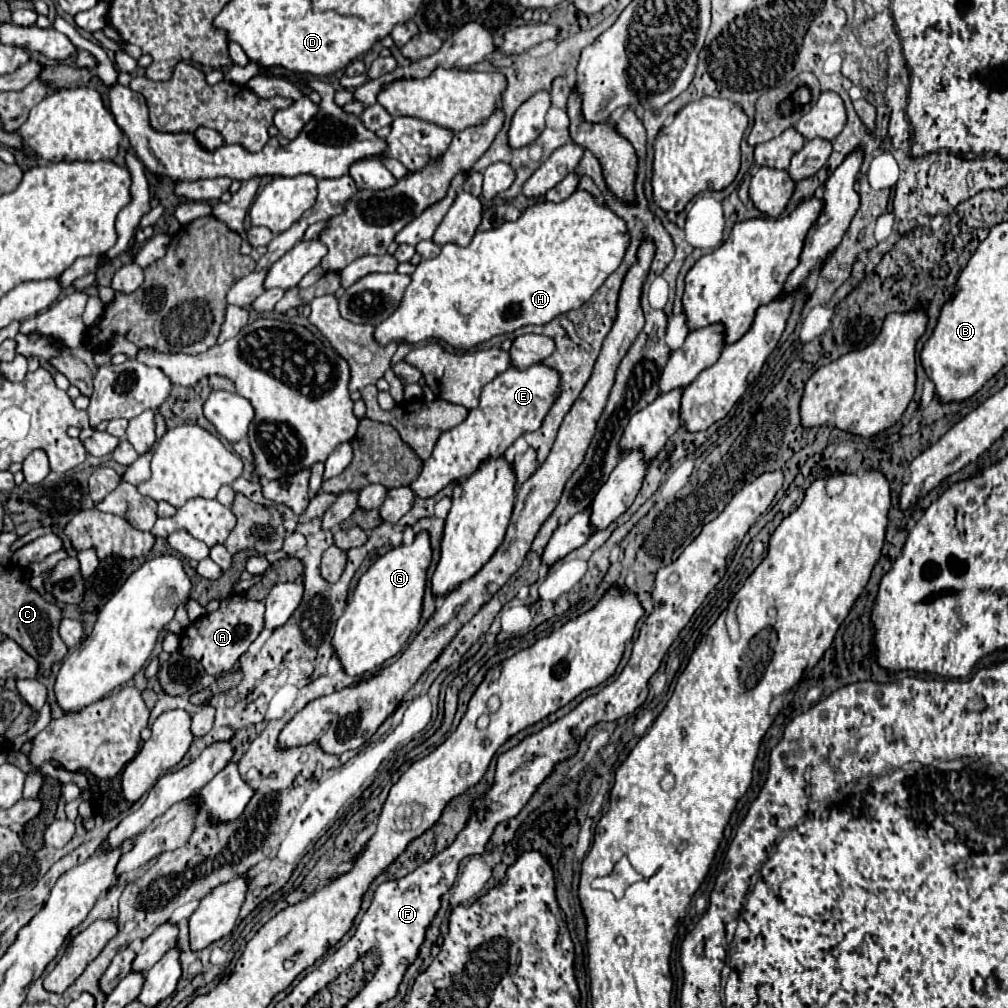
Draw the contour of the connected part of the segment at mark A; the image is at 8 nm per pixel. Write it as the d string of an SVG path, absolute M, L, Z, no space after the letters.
M231 594L225 600L221 600L221 608L217 612L205 614L197 618L183 634L181 634L181 654L187 658L193 658L201 662L207 674L219 676L223 672L229 672L239 656L249 648L249 644L259 636L263 630L263 614L265 604L247 600L241 594Z

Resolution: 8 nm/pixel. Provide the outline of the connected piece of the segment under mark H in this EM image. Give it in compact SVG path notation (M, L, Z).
M577 190L573 192L567 200L555 204L555 202L539 202L531 208L527 208L519 220L515 222L505 222L503 226L495 228L495 230L487 230L487 232L477 232L475 238L471 240L469 246L459 246L459 244L445 244L441 248L441 254L437 258L431 258L431 260L421 260L419 266L415 268L415 272L411 274L411 284L407 286L405 294L403 294L403 302L399 304L399 310L395 310L395 314L391 314L391 318L383 320L381 324L375 326L375 340L379 342L379 346L385 346L389 342L405 342L405 344L417 344L417 342L423 342L423 340L443 340L447 342L449 346L457 348L457 350L469 350L469 348L475 348L487 340L491 340L493 336L499 336L499 334L509 334L521 326L527 326L527 324L547 324L551 322L553 318L557 318L559 314L565 314L569 310L577 310L581 308L593 294L595 290L607 280L609 274L613 274L623 256L625 256L625 250L629 246L629 232L627 232L627 226L623 220L617 218L617 214L613 214L607 206L603 204L595 204L595 198L583 190Z

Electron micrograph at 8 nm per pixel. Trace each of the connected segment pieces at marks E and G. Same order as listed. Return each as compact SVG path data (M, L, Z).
M535 364L527 370L505 370L495 380L485 384L481 390L481 404L475 410L469 410L467 418L459 426L439 436L433 454L425 460L419 478L411 482L409 488L419 498L431 498L449 482L467 478L483 460L489 456L501 456L521 434L537 430L557 394L559 374L545 364Z
M429 532L415 534L413 544L397 546L377 558L359 578L355 592L347 600L343 616L337 620L333 648L349 676L361 676L393 658L417 628L423 612L427 568L431 564Z

